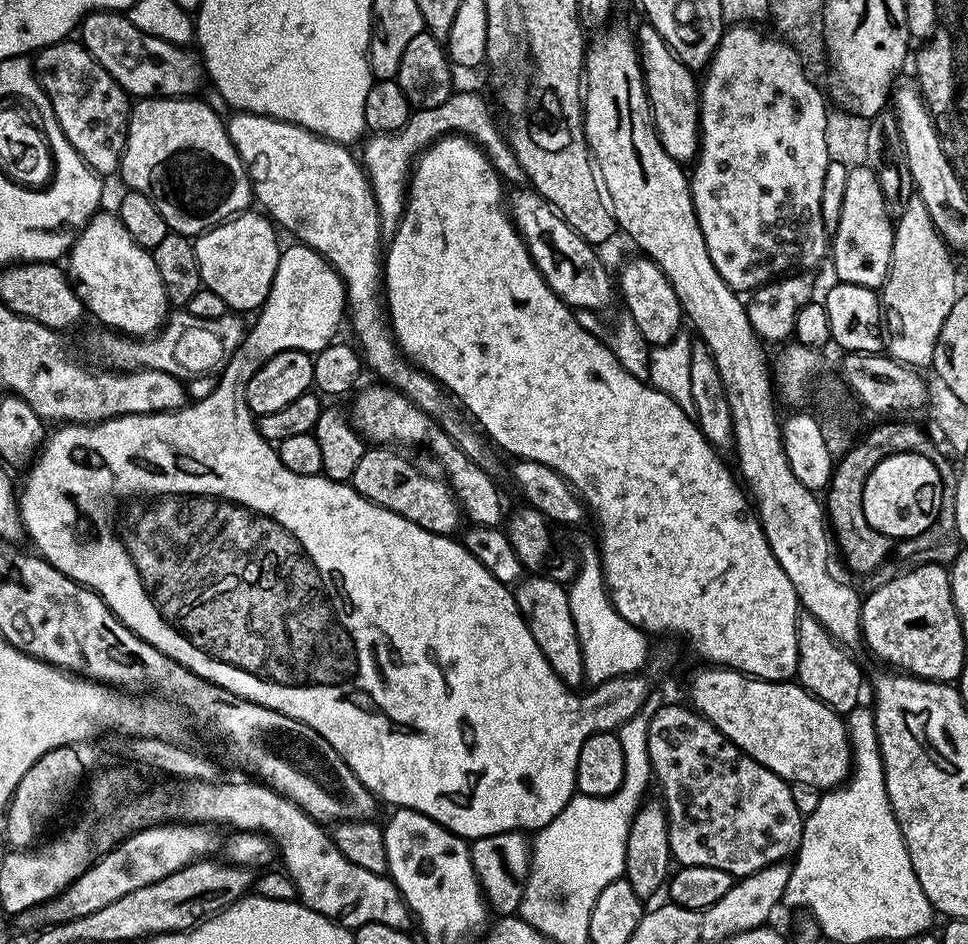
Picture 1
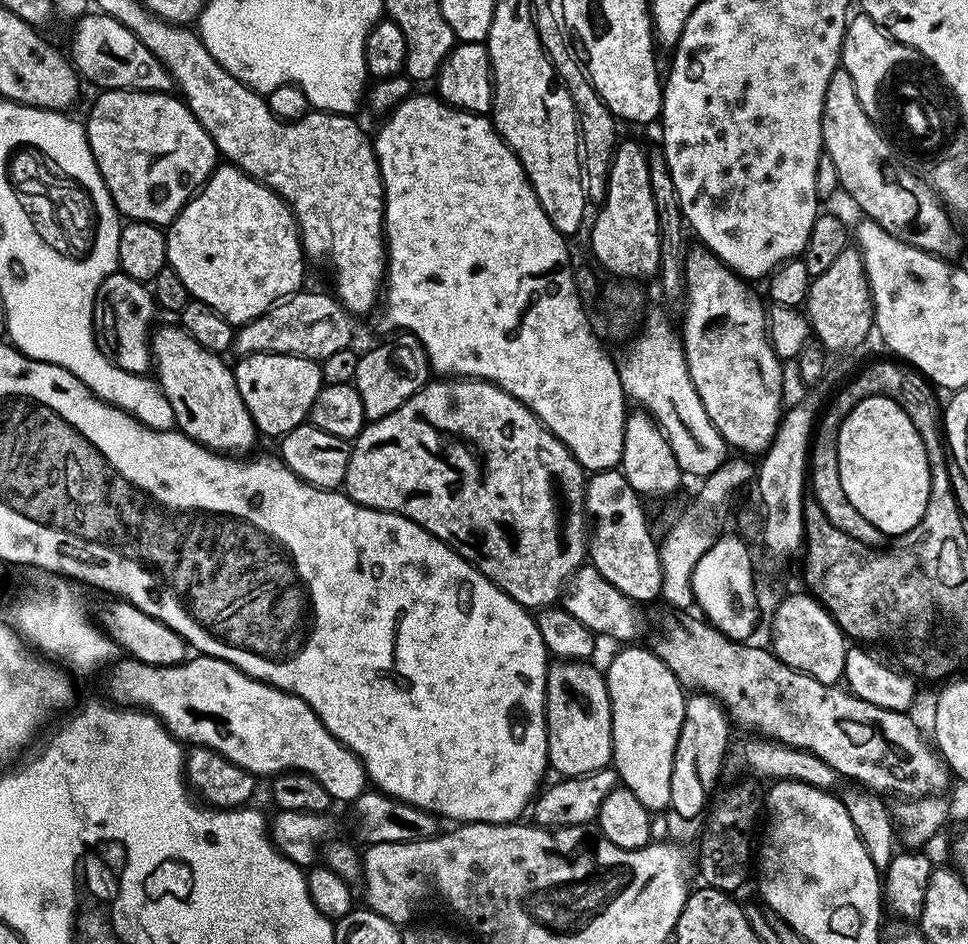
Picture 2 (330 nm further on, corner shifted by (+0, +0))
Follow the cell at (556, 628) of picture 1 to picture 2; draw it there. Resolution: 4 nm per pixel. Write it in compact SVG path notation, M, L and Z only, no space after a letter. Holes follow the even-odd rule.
M553 659L548 665L548 677L544 687L544 719L548 722L548 763L551 771L559 774L561 777L566 776L585 776L594 770L602 770L612 764L612 707L608 697L608 682L603 671L600 672L595 668L595 663L585 662L582 660L558 660Z

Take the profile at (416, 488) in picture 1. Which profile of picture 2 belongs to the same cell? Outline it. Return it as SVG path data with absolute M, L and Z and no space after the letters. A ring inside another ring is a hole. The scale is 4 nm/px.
M436 378L420 388L405 404L398 406L398 410L386 414L386 418L371 421L360 431L348 454L348 469L342 488L348 497L362 506L393 512L413 520L431 536L437 536L443 544L449 544L466 563L474 565L486 579L514 598L514 602L529 610L539 610L555 605L561 599L564 585L585 563L590 539L584 511L585 483L585 469L572 457L568 447L525 404L518 402L518 398L488 380Z

